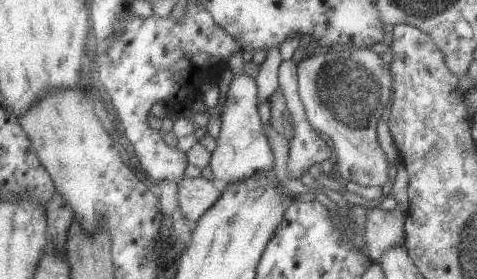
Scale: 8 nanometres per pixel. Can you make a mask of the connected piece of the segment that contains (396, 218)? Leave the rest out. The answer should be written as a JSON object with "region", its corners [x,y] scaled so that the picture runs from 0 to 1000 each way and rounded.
{"region":[[[795,742],[765,746],[761,839],[769,918],[780,935],[790,935],[807,896],[824,882],[847,882],[845,796],[849,763],[834,746],[803,753]]]}

